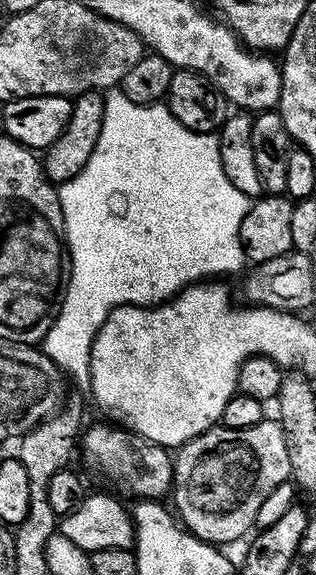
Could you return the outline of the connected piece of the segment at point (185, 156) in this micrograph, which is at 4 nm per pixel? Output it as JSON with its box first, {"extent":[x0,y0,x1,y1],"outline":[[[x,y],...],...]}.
{"extent":[42,90,250,394],"outline":[[[108,90],[104,92],[104,117],[102,118],[102,134],[98,134],[98,146],[94,146],[94,154],[90,154],[90,162],[86,162],[86,166],[82,170],[82,174],[78,174],[74,178],[70,178],[64,184],[59,185],[60,205],[62,206],[62,214],[64,215],[64,238],[66,241],[66,252],[70,257],[70,275],[66,280],[66,287],[62,292],[62,299],[58,304],[58,311],[55,313],[52,325],[47,334],[44,335],[42,341],[42,351],[52,359],[63,373],[66,373],[74,383],[77,384],[79,391],[84,394],[91,393],[92,383],[90,382],[90,354],[92,353],[92,343],[98,334],[98,330],[102,326],[102,322],[106,322],[108,313],[113,312],[116,308],[121,308],[124,304],[142,304],[151,306],[166,300],[172,299],[176,293],[188,287],[190,284],[199,284],[207,281],[209,278],[228,278],[231,272],[236,272],[240,267],[245,267],[246,261],[244,251],[240,245],[240,227],[242,226],[242,218],[246,218],[246,210],[250,203],[250,197],[242,194],[242,190],[234,190],[234,186],[230,186],[230,178],[226,178],[226,174],[222,170],[222,162],[220,161],[220,141],[211,132],[195,132],[194,130],[186,130],[186,126],[182,126],[182,122],[178,122],[178,118],[174,118],[174,114],[170,114],[170,110],[163,103],[159,104],[135,104],[130,102],[130,98],[126,98],[126,94],[119,90]]]}

